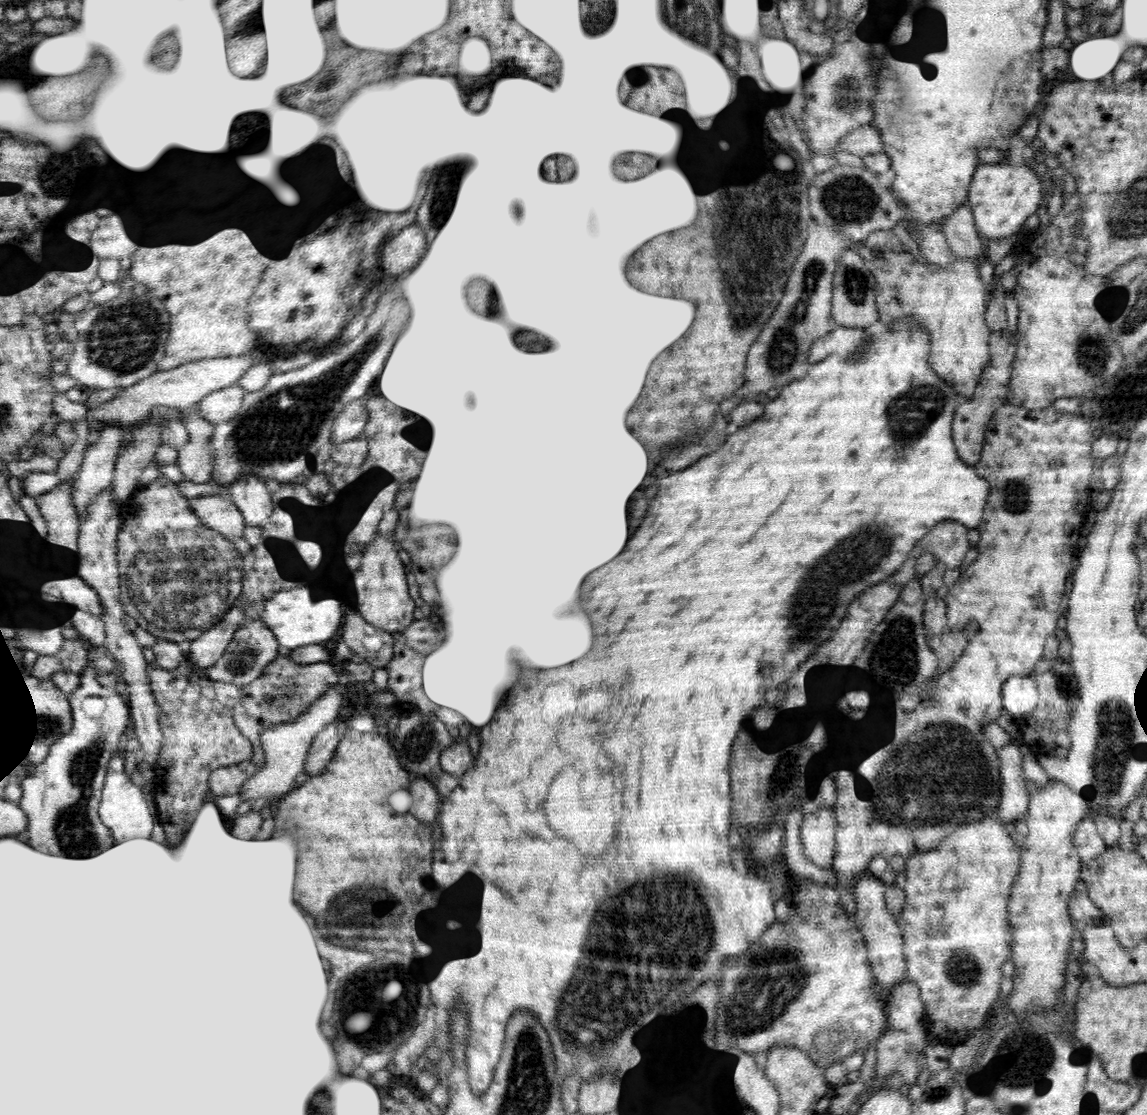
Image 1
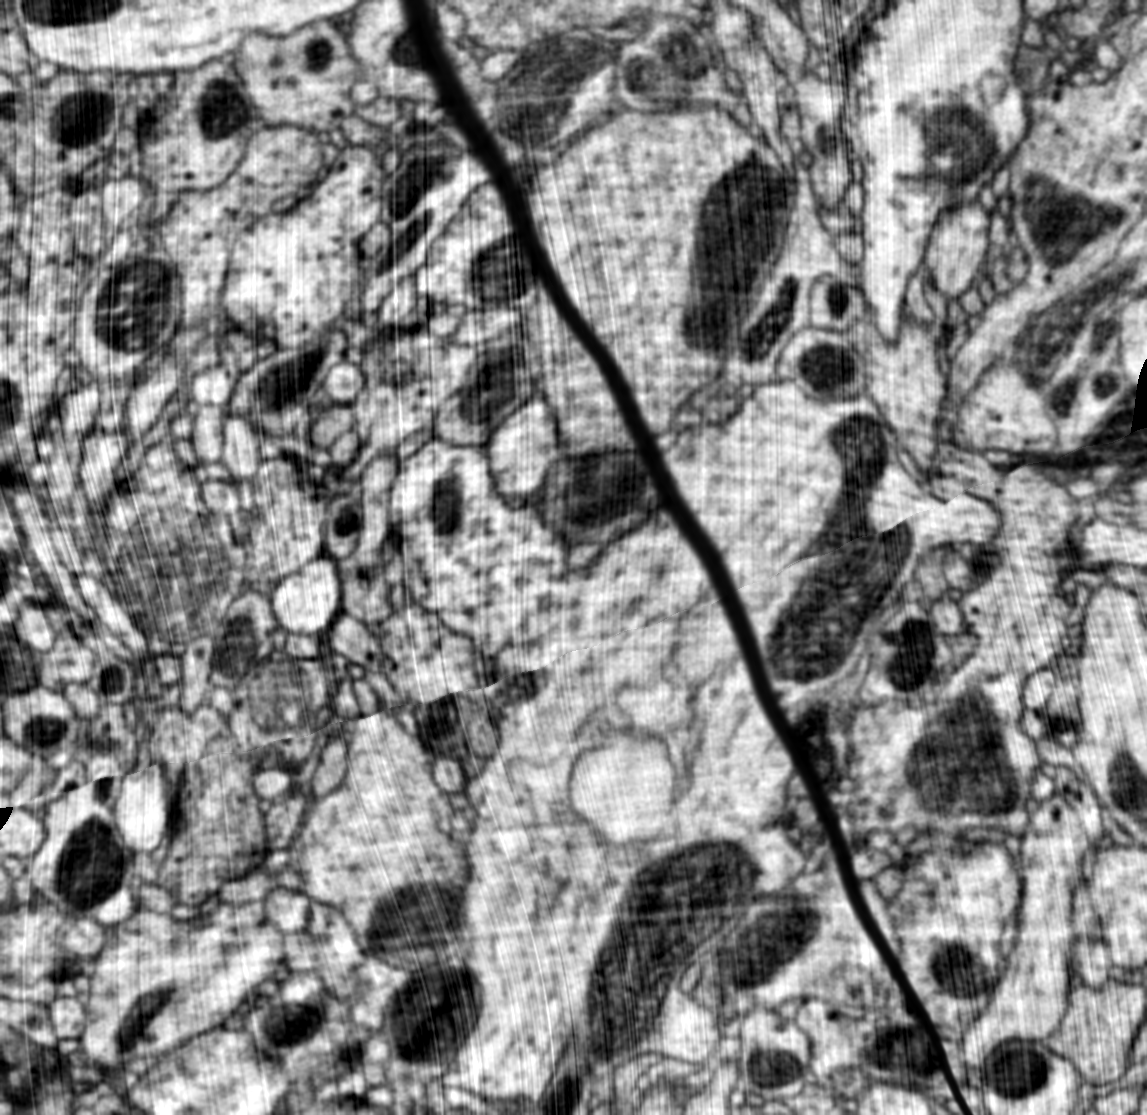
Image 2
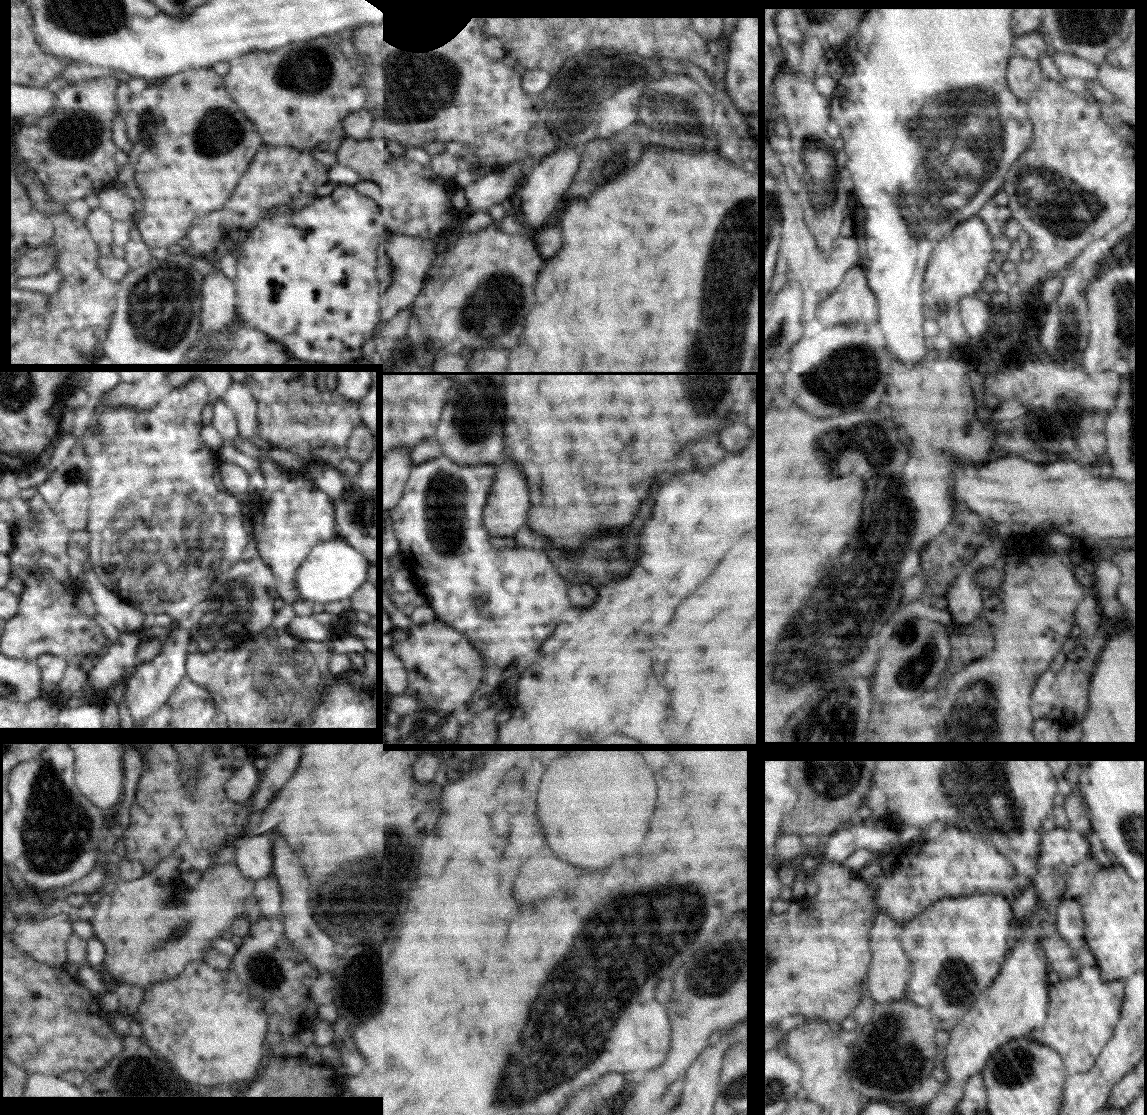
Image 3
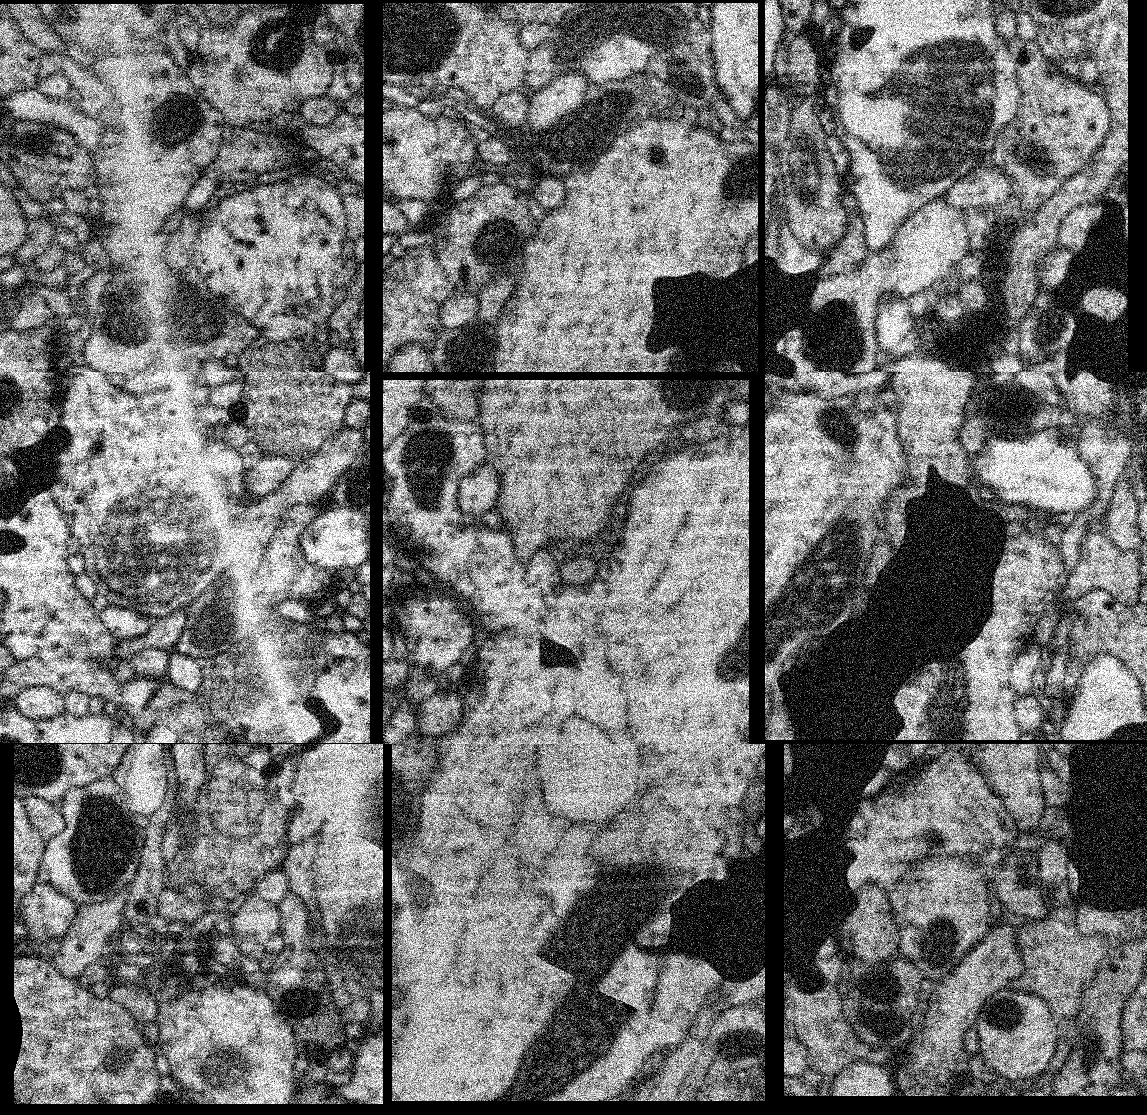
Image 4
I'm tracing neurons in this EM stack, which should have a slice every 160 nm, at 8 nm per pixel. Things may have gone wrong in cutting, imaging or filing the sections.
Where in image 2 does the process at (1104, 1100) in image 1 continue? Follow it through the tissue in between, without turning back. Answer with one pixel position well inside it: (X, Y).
(1121, 1105)

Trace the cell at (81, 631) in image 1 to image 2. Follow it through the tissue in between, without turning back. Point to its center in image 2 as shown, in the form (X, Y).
(33, 524)

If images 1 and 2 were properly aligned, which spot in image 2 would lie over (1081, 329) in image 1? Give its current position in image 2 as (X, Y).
(1024, 389)

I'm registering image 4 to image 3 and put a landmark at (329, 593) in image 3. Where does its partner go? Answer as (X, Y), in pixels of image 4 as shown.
(314, 576)

